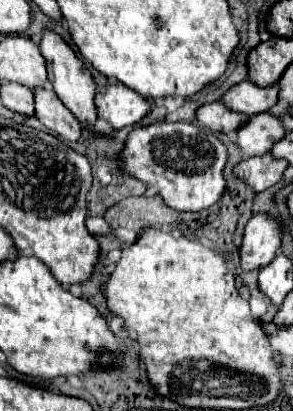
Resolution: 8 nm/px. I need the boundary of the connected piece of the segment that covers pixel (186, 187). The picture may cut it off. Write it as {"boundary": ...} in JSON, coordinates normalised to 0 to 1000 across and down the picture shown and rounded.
{"boundary":[[[536,297],[461,311],[413,375],[420,418],[543,462],[570,501],[611,516],[679,516],[727,501],[768,467],[761,409],[775,399],[768,350],[700,311],[638,297]]]}

